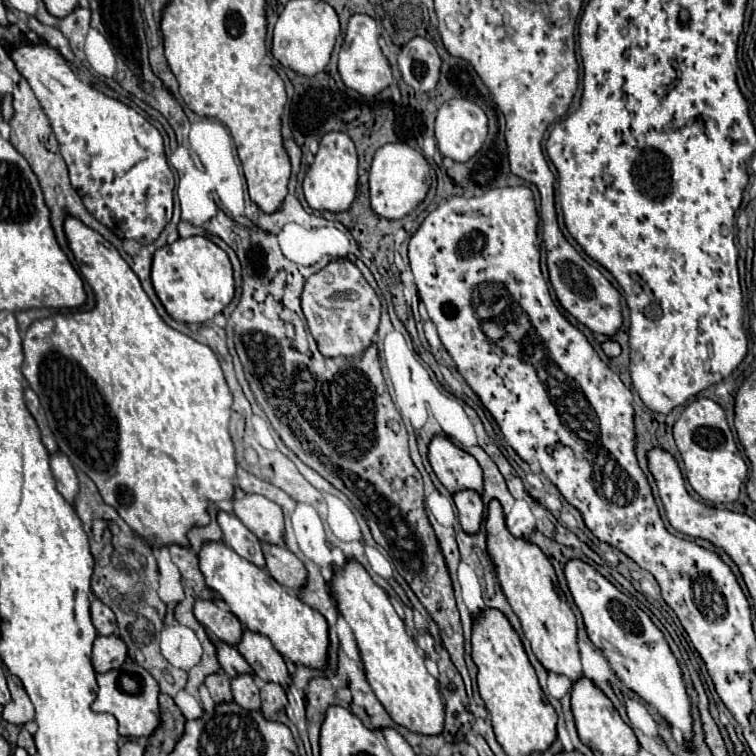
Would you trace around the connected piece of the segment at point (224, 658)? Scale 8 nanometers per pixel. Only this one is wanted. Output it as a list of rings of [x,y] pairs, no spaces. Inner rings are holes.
[[[211,637],[211,641],[217,647],[217,657],[219,657],[221,669],[225,673],[229,673],[231,677],[237,677],[237,675],[243,675],[243,673],[253,675],[253,669],[249,667],[249,663],[245,663],[245,659],[241,659],[241,653],[235,647],[231,647],[227,643],[217,643],[217,639],[213,639],[213,637]]]

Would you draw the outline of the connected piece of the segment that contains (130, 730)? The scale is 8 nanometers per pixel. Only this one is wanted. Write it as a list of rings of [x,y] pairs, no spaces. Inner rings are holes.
[[[127,659],[121,669],[97,675],[97,683],[99,683],[99,691],[91,709],[97,713],[111,713],[119,721],[121,737],[147,739],[149,735],[153,735],[157,723],[161,723],[159,703],[157,703],[159,687],[157,681],[141,665],[133,663],[133,659]]]

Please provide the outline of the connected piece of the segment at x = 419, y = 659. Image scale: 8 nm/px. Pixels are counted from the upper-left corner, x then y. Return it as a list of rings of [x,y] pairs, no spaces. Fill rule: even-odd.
[[[347,561],[347,567],[339,569],[333,575],[331,585],[337,591],[339,611],[345,617],[345,621],[349,623],[349,627],[353,629],[353,635],[357,639],[363,669],[365,669],[365,677],[367,677],[367,681],[371,685],[373,693],[377,695],[379,703],[385,707],[385,711],[393,719],[393,723],[401,725],[401,727],[405,727],[409,731],[417,731],[419,735],[437,735],[437,731],[443,731],[443,727],[445,727],[445,703],[443,703],[443,697],[439,693],[439,683],[437,683],[435,677],[431,677],[427,673],[425,659],[417,651],[415,639],[409,635],[405,623],[397,617],[387,593],[379,585],[375,585],[373,579],[369,577],[369,573],[355,561]]]

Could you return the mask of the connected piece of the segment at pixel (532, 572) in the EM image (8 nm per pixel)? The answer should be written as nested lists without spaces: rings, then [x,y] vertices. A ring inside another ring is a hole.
[[[497,499],[489,501],[485,531],[487,531],[487,553],[495,565],[497,579],[511,609],[521,621],[523,633],[529,639],[535,657],[541,661],[541,665],[547,671],[567,675],[571,681],[579,679],[583,673],[577,649],[577,621],[571,607],[567,605],[563,591],[559,589],[559,581],[551,561],[529,539],[509,535],[509,529],[505,527],[505,513]]]

